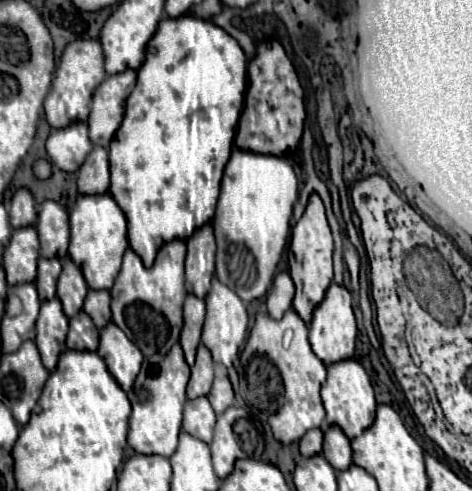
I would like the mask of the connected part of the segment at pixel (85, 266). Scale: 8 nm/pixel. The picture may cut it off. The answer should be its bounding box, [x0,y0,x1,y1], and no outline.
[69,195,127,289]

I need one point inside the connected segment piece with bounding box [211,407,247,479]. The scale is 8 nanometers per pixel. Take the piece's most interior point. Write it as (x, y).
(225, 450)

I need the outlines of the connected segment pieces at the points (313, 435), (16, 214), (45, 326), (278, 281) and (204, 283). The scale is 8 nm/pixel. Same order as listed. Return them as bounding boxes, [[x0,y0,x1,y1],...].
[[299,429,323,457],[9,187,37,227],[35,299,69,371],[267,273,295,319],[185,223,215,299]]

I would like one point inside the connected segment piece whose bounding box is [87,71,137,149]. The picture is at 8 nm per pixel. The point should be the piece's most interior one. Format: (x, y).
(108, 108)

